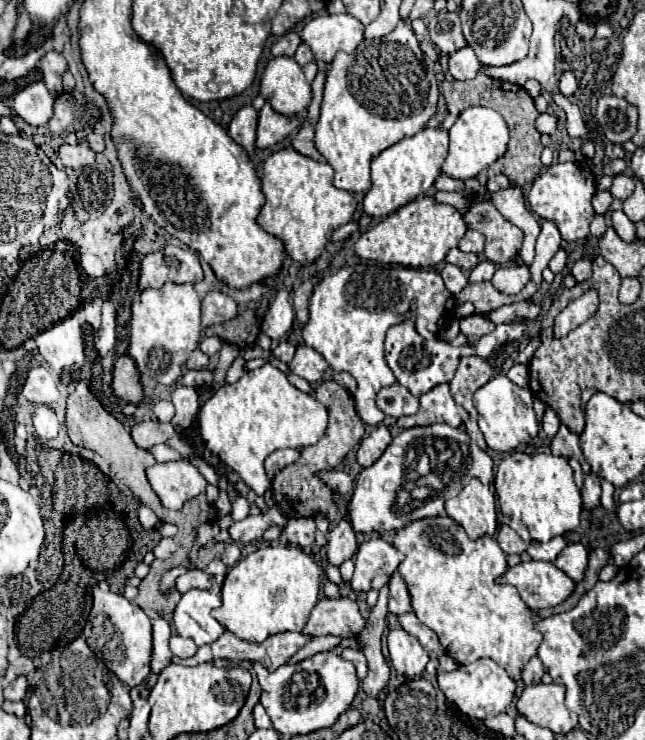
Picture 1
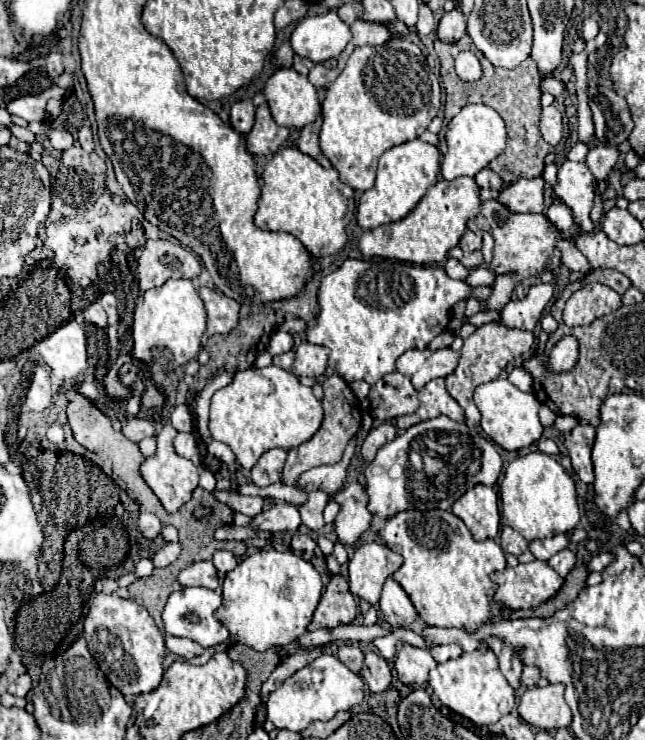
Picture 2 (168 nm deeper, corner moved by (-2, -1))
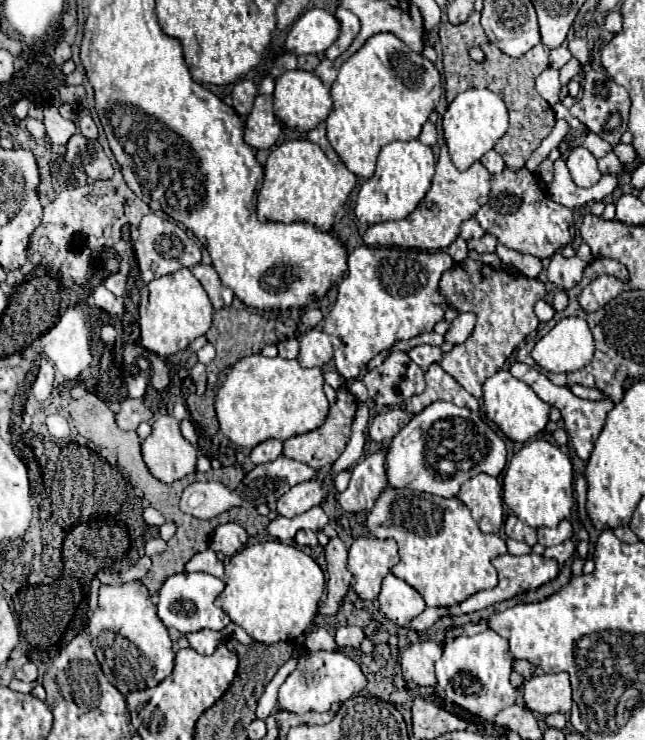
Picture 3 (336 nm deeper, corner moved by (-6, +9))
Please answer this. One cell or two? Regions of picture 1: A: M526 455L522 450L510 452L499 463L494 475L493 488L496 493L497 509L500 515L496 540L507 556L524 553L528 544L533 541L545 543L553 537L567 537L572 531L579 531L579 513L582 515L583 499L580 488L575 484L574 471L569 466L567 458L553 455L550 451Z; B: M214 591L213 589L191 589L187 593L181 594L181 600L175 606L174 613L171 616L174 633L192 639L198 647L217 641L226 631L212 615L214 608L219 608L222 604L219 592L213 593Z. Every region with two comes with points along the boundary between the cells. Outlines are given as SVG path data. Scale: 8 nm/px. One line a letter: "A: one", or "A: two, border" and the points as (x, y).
A: two, border (501, 523), (510, 526), (527, 544)
B: one

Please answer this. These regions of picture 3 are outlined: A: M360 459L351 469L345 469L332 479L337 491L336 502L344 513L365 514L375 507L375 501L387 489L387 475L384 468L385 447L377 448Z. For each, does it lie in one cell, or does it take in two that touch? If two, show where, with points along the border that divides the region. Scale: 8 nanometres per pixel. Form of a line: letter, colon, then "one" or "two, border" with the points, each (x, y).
A: two, border (352, 470), (347, 483), (348, 486), (337, 493)

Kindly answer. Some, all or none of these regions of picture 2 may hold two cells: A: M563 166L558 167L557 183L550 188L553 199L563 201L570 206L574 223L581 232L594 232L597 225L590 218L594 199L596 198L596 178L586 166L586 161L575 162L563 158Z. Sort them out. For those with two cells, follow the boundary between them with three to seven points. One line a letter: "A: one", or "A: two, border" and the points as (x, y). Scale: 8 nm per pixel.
A: one

